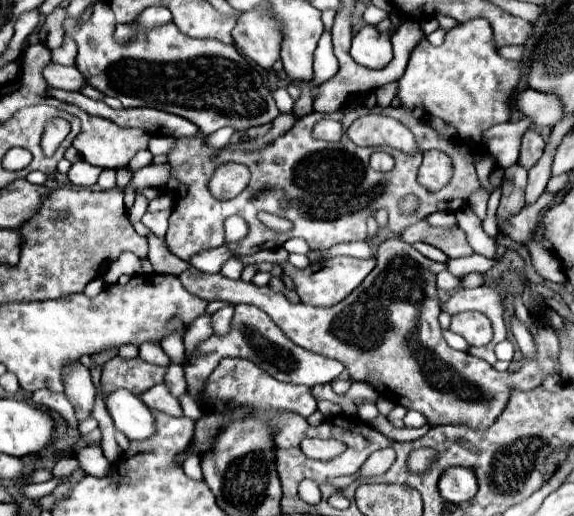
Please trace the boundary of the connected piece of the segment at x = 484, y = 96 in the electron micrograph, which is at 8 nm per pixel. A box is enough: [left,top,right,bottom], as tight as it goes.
[397,18,521,144]

